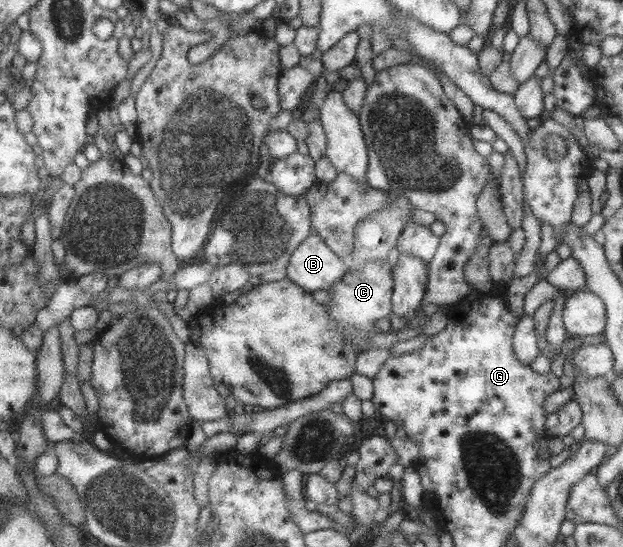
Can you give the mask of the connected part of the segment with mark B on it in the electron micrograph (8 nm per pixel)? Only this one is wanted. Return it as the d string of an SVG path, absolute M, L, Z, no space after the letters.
M313 228L308 240L293 253L288 273L289 279L311 293L329 290L346 271L347 261L333 254L328 243Z

